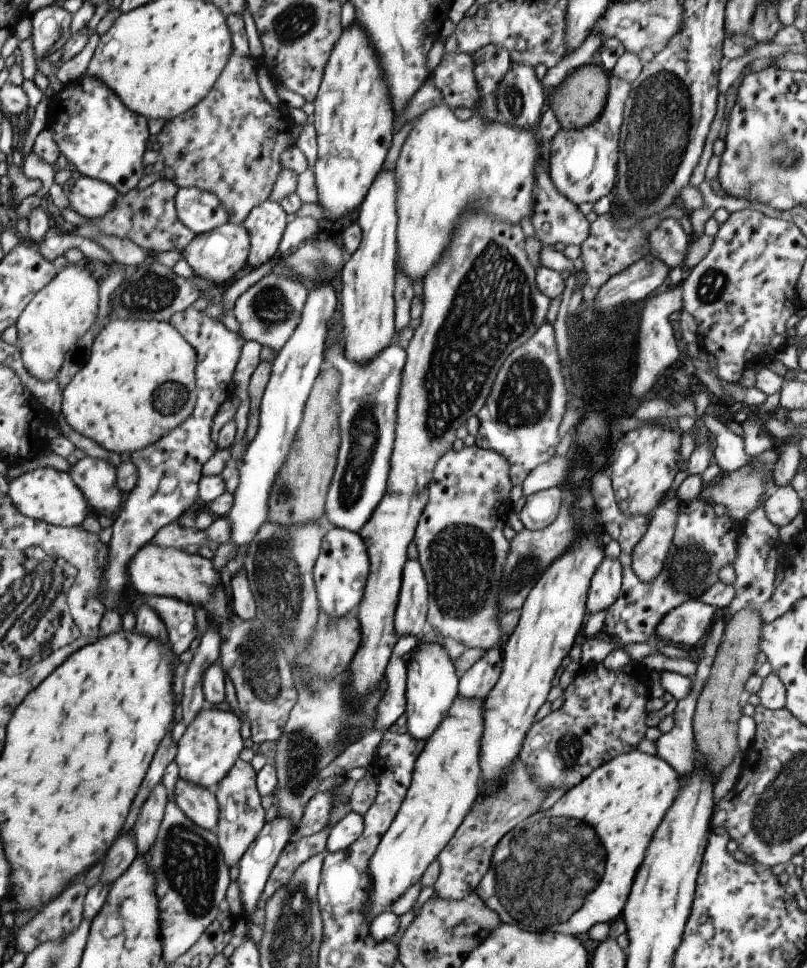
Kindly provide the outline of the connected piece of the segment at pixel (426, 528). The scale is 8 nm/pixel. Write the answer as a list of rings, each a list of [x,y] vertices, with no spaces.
[[[475,444],[463,446],[459,451],[447,449],[433,466],[430,481],[425,488],[428,499],[418,518],[413,541],[418,550],[417,560],[427,583],[426,627],[439,632],[445,640],[453,639],[466,647],[487,650],[500,645],[505,638],[498,627],[501,613],[498,612],[496,598],[502,566],[509,548],[501,530],[512,506],[511,487],[505,458],[494,450],[482,449]]]

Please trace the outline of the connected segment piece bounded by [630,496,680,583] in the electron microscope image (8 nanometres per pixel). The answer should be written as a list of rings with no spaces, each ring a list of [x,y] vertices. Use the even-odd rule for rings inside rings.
[[[677,496],[663,498],[649,514],[645,532],[632,548],[630,567],[641,582],[650,583],[664,565],[675,532],[679,503]]]

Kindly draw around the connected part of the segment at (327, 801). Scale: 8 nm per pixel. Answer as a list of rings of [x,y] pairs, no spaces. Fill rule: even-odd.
[[[317,791],[302,810],[298,825],[291,834],[290,840],[306,837],[319,832],[328,822],[329,811],[333,806],[332,794],[327,791]]]

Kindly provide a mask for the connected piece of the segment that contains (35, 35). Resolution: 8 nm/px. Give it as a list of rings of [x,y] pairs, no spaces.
[[[49,5],[29,14],[31,21],[31,46],[35,59],[39,58],[66,32],[71,14],[59,6]]]

